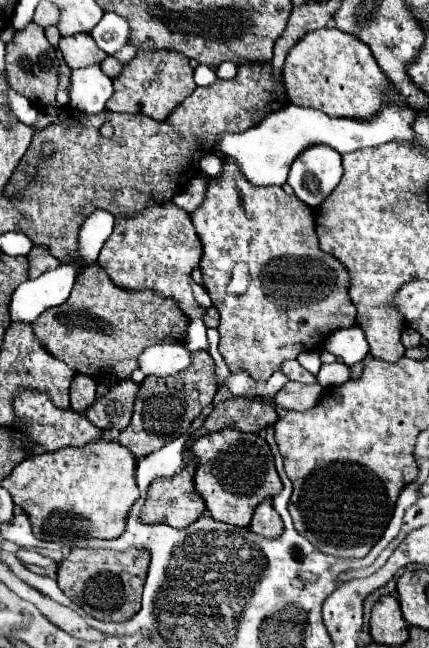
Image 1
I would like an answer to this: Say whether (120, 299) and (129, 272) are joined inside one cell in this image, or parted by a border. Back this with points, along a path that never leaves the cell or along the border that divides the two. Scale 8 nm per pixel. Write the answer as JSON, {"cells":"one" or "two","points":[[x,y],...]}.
{"cells":"two","points":[[98,263],[105,269],[113,284],[116,284],[119,288],[135,292],[153,291],[155,294],[163,298],[173,299],[177,303]]}

